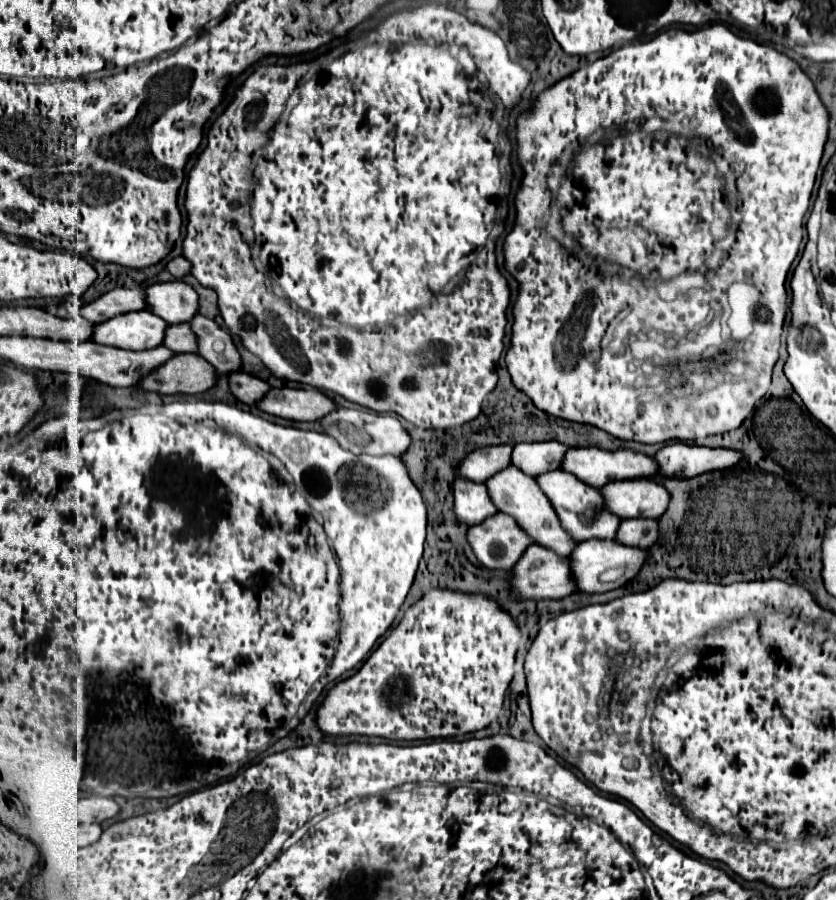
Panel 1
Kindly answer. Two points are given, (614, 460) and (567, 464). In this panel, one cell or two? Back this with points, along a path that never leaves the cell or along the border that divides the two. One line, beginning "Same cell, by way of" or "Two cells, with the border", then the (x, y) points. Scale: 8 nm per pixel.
Same cell, by way of (591, 469)

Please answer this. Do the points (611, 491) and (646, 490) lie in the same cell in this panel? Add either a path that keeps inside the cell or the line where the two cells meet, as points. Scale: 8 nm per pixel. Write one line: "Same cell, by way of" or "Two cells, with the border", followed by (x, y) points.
Same cell, by way of (628, 489)

